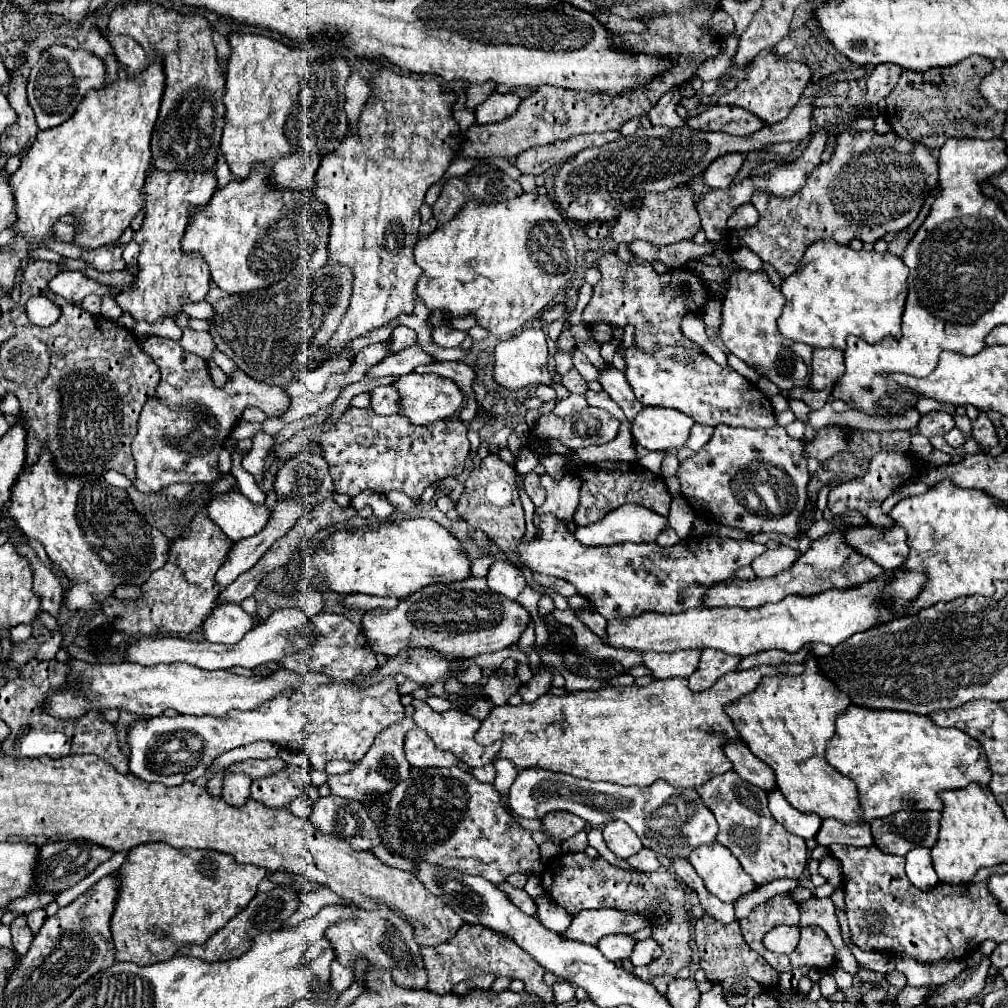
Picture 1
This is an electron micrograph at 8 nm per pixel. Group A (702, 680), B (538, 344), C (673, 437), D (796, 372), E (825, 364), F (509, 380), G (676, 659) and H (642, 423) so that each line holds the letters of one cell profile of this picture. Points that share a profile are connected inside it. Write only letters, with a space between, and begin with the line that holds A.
A
B F
C H
D
E
G

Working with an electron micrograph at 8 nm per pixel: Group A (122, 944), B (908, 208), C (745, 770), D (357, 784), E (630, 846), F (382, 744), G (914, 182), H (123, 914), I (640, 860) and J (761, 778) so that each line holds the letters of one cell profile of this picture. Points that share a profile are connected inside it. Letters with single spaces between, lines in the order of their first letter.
A H
B G
C J
D F
E
I

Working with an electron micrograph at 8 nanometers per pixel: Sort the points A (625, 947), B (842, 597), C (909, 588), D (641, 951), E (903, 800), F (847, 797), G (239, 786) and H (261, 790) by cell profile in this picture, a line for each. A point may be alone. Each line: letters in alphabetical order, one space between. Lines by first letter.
A
B C
D
E
F
G
H

